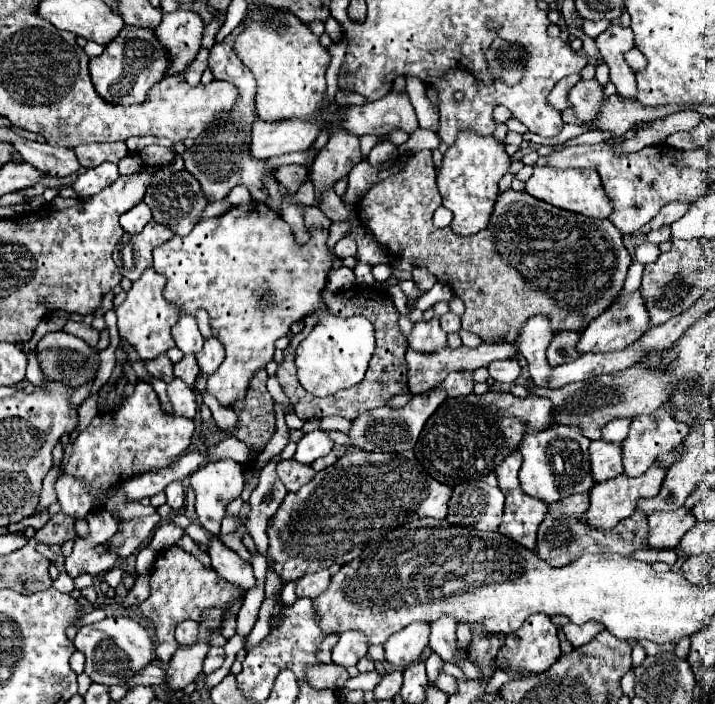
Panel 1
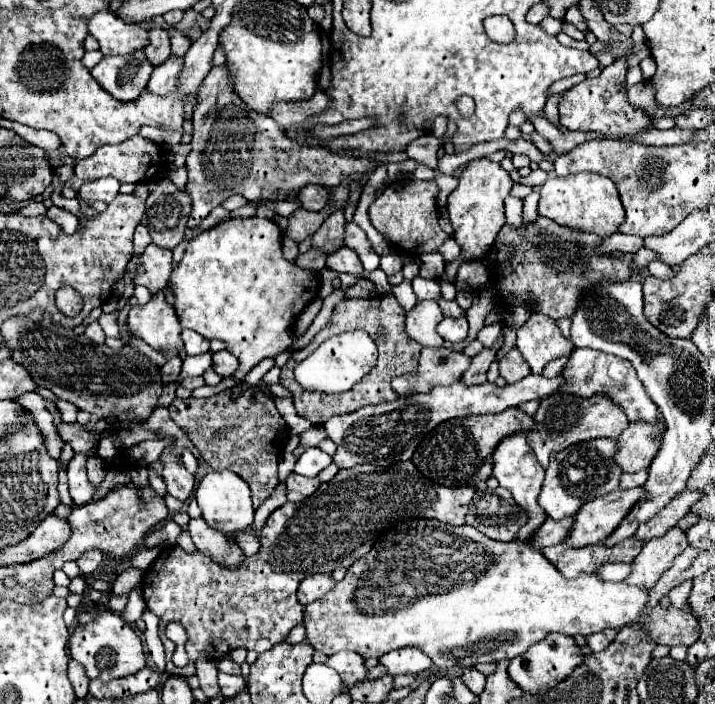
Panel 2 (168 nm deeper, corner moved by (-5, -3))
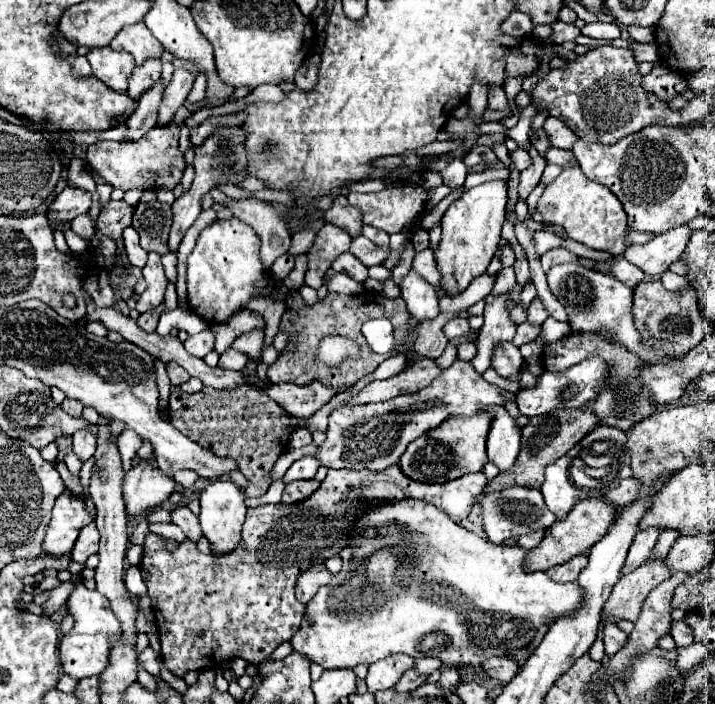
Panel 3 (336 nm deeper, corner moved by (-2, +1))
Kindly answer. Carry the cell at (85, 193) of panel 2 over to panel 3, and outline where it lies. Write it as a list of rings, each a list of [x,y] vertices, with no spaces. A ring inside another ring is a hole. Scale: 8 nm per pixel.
[[[66,186],[54,200],[54,204],[48,210],[48,220],[50,226],[56,222],[66,222],[72,220],[80,214],[86,214],[92,206],[92,194],[82,188],[70,188]]]

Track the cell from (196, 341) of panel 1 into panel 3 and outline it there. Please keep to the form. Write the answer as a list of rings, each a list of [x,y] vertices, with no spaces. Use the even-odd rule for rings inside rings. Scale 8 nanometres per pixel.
[[[204,330],[200,334],[188,336],[188,340],[184,342],[184,348],[198,358],[204,358],[212,348],[214,348],[214,334],[210,330]]]

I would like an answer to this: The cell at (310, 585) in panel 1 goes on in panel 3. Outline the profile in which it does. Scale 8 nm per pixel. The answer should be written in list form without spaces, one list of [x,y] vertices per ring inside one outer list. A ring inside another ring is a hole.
[[[316,564],[310,570],[306,570],[304,574],[300,574],[298,582],[296,582],[296,598],[302,604],[308,604],[314,594],[332,580],[332,574],[324,568],[324,564]]]

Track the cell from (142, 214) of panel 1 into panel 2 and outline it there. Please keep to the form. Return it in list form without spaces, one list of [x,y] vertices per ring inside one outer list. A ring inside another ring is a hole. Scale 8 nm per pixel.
[[[139,224],[139,228],[135,228],[135,238],[133,238],[133,254],[141,254],[147,244],[151,244],[151,238],[149,238],[149,232],[143,224]]]

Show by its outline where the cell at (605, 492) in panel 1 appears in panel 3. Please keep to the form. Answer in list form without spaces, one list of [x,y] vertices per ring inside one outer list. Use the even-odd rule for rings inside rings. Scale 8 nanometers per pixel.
[[[604,498],[582,500],[580,504],[576,504],[576,508],[572,508],[572,512],[566,516],[566,520],[558,520],[552,524],[552,528],[546,530],[546,536],[538,548],[530,550],[528,560],[526,560],[528,570],[546,570],[546,568],[564,564],[566,560],[570,560],[576,554],[588,552],[608,532],[614,518],[616,518],[616,506],[608,504]]]

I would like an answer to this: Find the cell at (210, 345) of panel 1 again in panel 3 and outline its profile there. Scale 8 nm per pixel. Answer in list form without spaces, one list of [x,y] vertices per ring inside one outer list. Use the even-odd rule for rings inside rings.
[[[228,348],[224,354],[220,354],[218,366],[224,368],[224,370],[242,370],[246,366],[246,362],[248,362],[248,356],[246,354]]]

